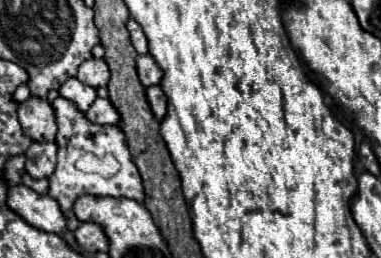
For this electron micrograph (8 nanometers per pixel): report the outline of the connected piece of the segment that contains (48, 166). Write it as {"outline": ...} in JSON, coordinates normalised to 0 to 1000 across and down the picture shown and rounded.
{"outline":[[[89,550],[68,589],[68,659],[84,690],[126,690],[147,643],[147,550]]]}

